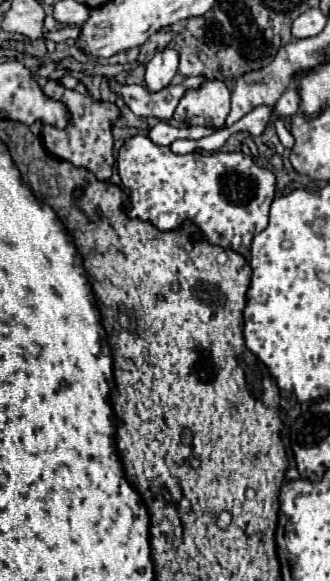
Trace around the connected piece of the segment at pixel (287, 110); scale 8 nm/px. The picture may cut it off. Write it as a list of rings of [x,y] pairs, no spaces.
[[[292,86],[290,90],[286,90],[282,94],[274,112],[276,112],[276,116],[294,116],[298,112],[298,108],[300,108],[300,88]]]

